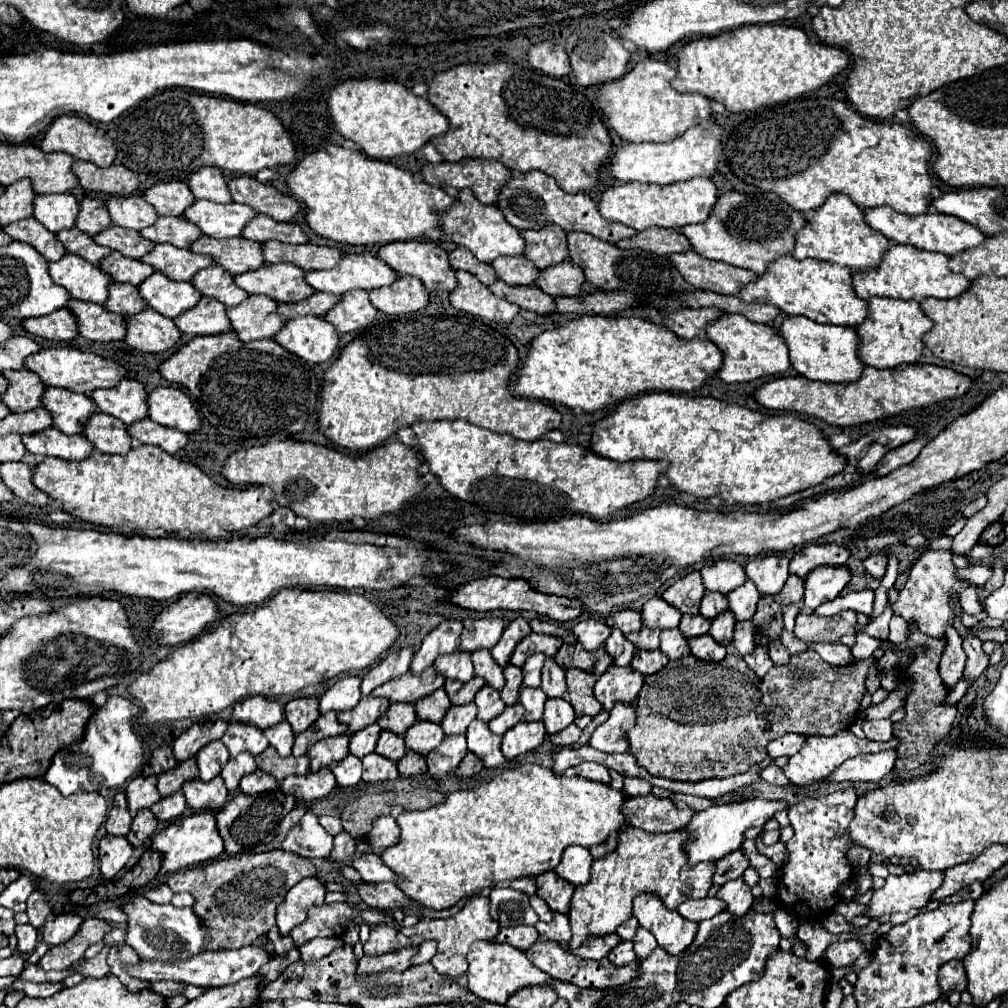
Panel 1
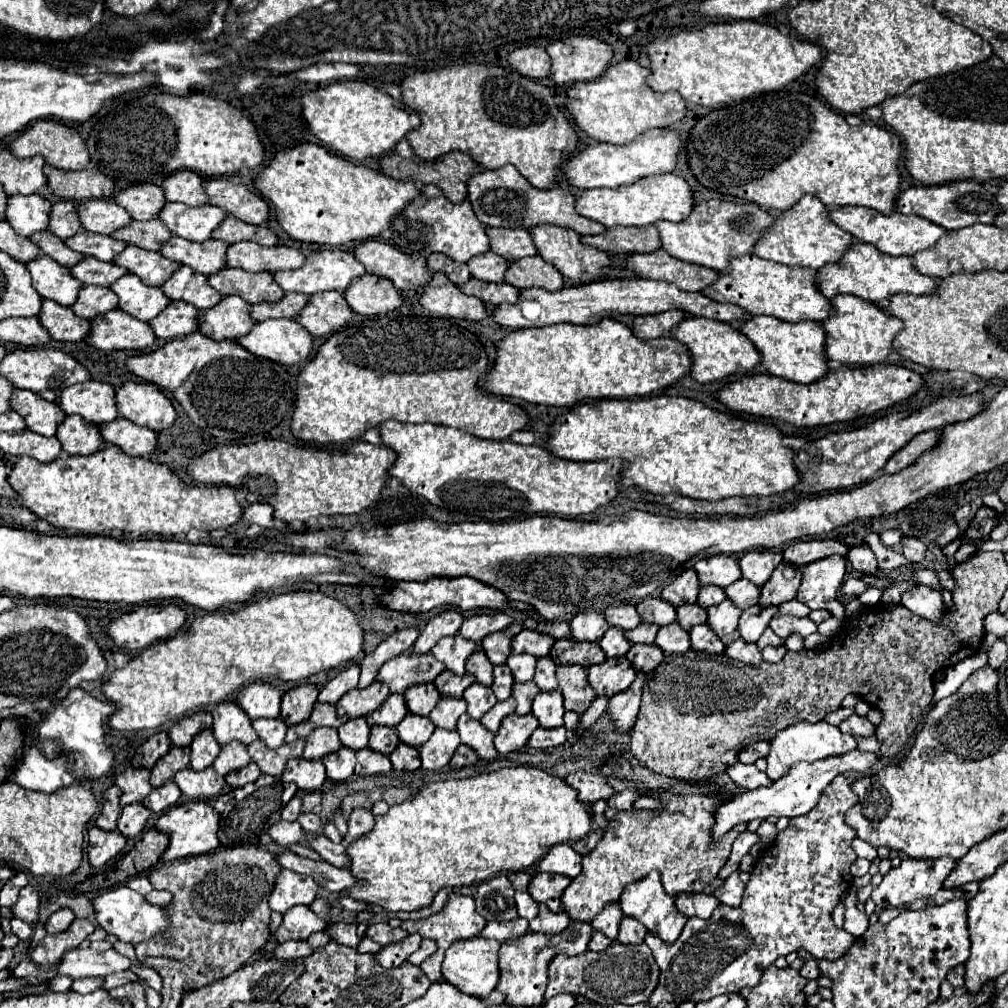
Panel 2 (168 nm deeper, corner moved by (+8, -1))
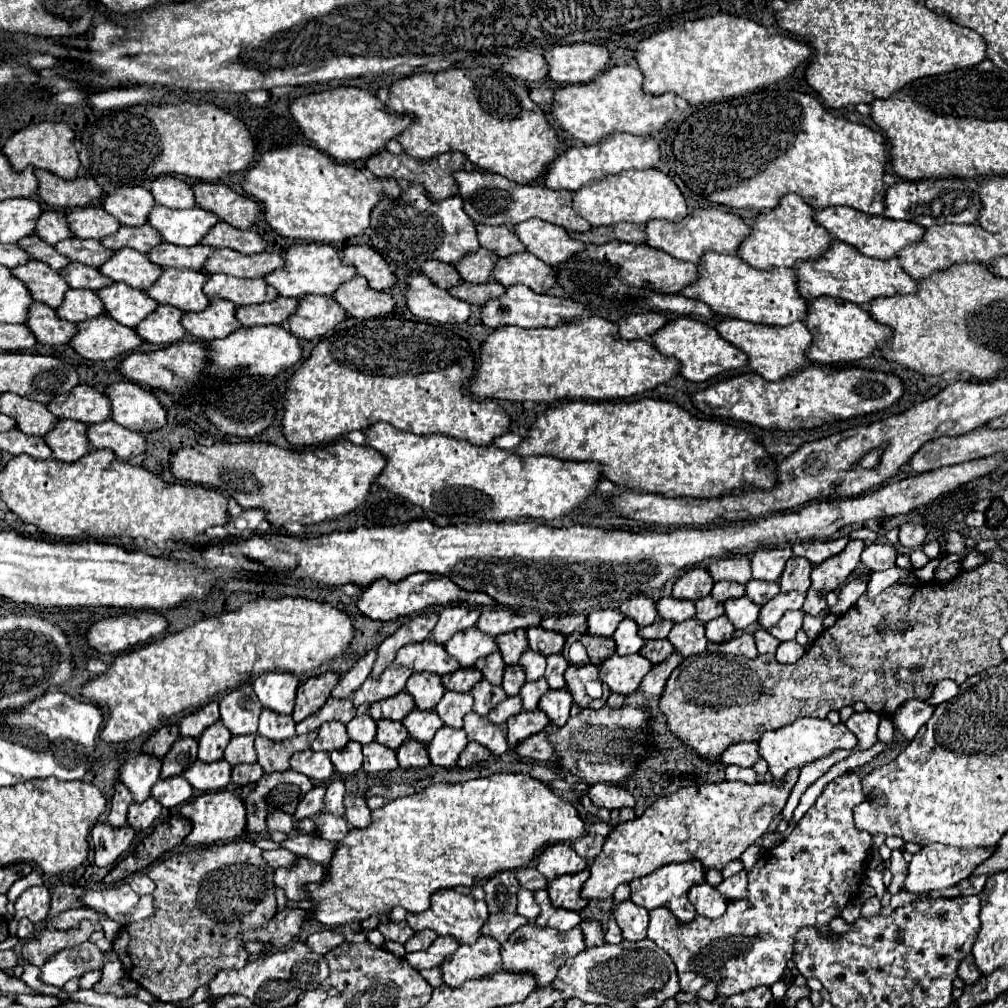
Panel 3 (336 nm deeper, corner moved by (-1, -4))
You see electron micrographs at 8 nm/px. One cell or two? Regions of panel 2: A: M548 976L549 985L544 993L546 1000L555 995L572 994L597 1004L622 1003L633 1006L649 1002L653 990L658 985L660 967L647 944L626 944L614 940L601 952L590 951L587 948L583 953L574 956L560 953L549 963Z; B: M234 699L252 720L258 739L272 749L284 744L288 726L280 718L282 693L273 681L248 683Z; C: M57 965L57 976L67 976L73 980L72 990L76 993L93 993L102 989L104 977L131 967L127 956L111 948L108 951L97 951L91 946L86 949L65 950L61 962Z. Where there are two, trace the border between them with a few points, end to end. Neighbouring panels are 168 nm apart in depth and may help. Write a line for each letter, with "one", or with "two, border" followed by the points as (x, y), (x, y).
A: one
B: two, border (279, 717), (260, 717), (252, 720)
C: two, border (103, 978), (100, 976), (84, 976), (73, 980)

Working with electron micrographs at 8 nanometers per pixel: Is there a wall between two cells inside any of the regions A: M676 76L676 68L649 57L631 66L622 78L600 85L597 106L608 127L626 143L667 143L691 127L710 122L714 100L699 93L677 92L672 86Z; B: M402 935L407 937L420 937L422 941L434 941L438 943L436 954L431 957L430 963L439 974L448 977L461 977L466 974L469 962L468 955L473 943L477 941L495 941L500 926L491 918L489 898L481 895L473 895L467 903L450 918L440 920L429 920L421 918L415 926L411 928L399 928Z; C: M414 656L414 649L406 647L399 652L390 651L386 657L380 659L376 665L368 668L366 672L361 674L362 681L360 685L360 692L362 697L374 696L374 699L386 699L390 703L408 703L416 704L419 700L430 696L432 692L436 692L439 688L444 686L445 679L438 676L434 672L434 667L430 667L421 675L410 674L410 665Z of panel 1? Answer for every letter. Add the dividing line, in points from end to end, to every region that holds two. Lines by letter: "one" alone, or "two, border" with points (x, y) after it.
A: one
B: one
C: two, border (408, 672), (398, 675), (376, 687), (370, 694)

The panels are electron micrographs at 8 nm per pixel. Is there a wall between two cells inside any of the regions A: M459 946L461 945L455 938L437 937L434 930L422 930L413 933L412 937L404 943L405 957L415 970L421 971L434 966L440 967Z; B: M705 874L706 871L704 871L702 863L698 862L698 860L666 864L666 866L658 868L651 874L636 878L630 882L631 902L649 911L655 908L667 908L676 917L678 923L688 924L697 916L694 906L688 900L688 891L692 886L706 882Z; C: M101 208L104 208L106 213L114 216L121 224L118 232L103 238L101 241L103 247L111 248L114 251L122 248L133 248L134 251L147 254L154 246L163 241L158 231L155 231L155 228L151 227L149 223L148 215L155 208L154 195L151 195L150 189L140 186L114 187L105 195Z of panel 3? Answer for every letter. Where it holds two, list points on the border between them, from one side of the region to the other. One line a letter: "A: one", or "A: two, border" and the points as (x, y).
A: two, border (436, 936), (429, 946), (406, 955)
B: one
C: two, border (149, 223), (137, 226), (121, 225)

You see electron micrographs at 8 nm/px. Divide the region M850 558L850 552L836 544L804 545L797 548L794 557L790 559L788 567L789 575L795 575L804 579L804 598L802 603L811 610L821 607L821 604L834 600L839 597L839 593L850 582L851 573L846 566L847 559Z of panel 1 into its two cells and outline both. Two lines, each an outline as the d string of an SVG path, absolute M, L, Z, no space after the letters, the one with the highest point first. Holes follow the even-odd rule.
M836 544L804 545L797 548L794 557L790 559L788 567L789 575L795 575L804 579L812 570L819 567L843 566L850 558L850 552Z
M848 566L819 567L804 578L804 598L802 603L811 610L821 604L839 597L839 593L850 582L851 573Z

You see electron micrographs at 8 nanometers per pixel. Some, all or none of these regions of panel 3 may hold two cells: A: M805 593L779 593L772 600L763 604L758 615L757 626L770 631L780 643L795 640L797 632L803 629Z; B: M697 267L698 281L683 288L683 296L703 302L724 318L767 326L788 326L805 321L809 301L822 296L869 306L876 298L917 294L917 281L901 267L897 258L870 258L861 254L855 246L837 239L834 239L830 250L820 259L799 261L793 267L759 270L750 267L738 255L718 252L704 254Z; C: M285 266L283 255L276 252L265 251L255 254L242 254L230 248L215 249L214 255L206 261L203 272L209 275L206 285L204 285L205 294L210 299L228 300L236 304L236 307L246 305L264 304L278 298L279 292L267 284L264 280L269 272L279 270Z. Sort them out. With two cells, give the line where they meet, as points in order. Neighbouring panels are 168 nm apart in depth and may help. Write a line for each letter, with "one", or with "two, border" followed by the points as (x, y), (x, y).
A: two, border (801, 611), (799, 609), (787, 610), (768, 630)
B: two, border (793, 266), (797, 272), (797, 290), (808, 301)
C: two, border (209, 275), (220, 272), (239, 277), (263, 278)

